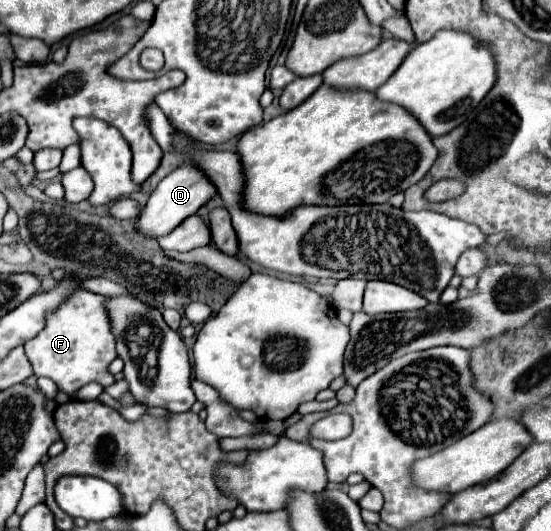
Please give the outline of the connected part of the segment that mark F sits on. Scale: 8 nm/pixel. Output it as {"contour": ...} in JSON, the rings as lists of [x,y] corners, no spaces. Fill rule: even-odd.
{"contour":[[[73,290],[63,304],[45,316],[45,328],[37,338],[25,344],[27,358],[33,366],[35,376],[51,378],[61,392],[69,398],[89,382],[99,382],[103,386],[115,384],[115,376],[109,374],[109,364],[115,360],[115,336],[111,332],[109,316],[103,308],[107,298],[87,290]]]}

